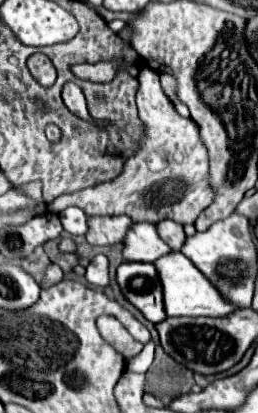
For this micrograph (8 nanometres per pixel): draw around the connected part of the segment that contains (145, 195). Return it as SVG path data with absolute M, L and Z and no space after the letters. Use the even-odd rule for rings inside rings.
M143 67L139 73L137 109L139 119L145 123L147 135L143 147L135 151L123 167L123 173L109 183L99 183L95 187L83 189L79 193L59 195L49 211L63 211L65 207L79 207L87 215L129 215L135 221L159 223L163 219L173 219L177 223L195 223L201 211L205 211L217 197L217 191L209 181L209 157L207 147L201 141L199 127L193 119L185 119L175 111L175 105L167 99L161 89L159 73Z

